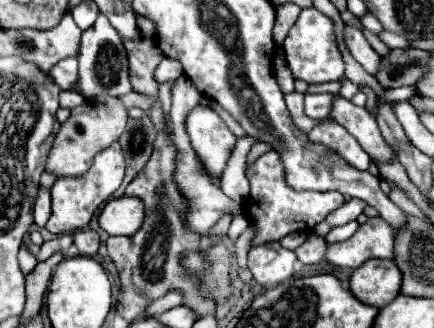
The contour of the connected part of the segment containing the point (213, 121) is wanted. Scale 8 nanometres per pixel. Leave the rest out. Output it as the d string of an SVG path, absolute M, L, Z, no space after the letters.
M200 104L194 106L186 116L186 132L206 168L212 174L220 176L232 154L236 136L228 130L228 126L212 108Z

